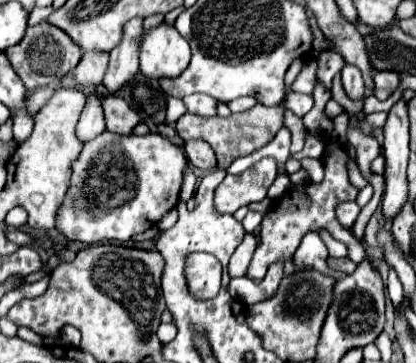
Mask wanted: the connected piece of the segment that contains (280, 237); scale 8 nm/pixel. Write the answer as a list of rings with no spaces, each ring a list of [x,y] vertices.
[[[331,147],[327,155],[323,155],[323,169],[325,169],[325,177],[321,183],[305,183],[305,191],[293,189],[287,191],[281,199],[273,201],[271,209],[267,211],[267,215],[261,221],[261,241],[257,245],[257,251],[253,255],[253,261],[249,265],[247,277],[253,281],[261,281],[265,271],[269,269],[269,265],[273,263],[281,263],[293,257],[293,253],[297,251],[303,235],[307,235],[309,231],[319,233],[321,229],[329,231],[333,239],[341,241],[347,245],[347,257],[355,263],[359,263],[365,255],[365,247],[361,245],[361,241],[357,241],[349,229],[343,229],[335,217],[335,209],[339,203],[343,201],[355,201],[359,195],[359,189],[355,185],[351,185],[349,181],[349,169],[347,163],[353,161],[353,157],[349,153],[345,153],[341,147]]]

